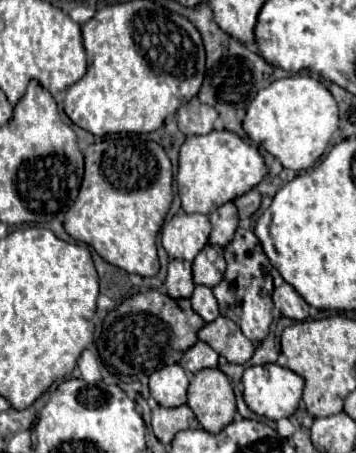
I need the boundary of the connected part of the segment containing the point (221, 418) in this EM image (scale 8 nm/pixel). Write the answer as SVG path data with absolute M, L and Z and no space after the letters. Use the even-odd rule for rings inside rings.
M201 369L195 373L187 397L187 405L193 409L201 427L213 435L227 427L237 411L231 381L219 369Z

